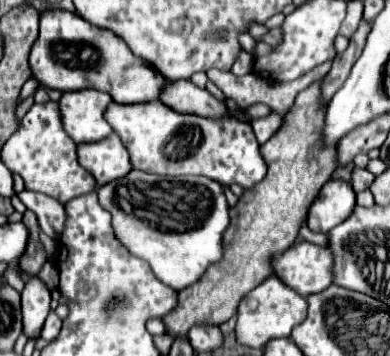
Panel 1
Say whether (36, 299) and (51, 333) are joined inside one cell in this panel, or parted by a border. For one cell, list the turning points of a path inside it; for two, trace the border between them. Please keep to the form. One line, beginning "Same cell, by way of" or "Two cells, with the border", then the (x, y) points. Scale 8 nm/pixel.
Two cells, with the border (41, 337), (44, 322), (46, 321), (48, 314), (52, 312)

